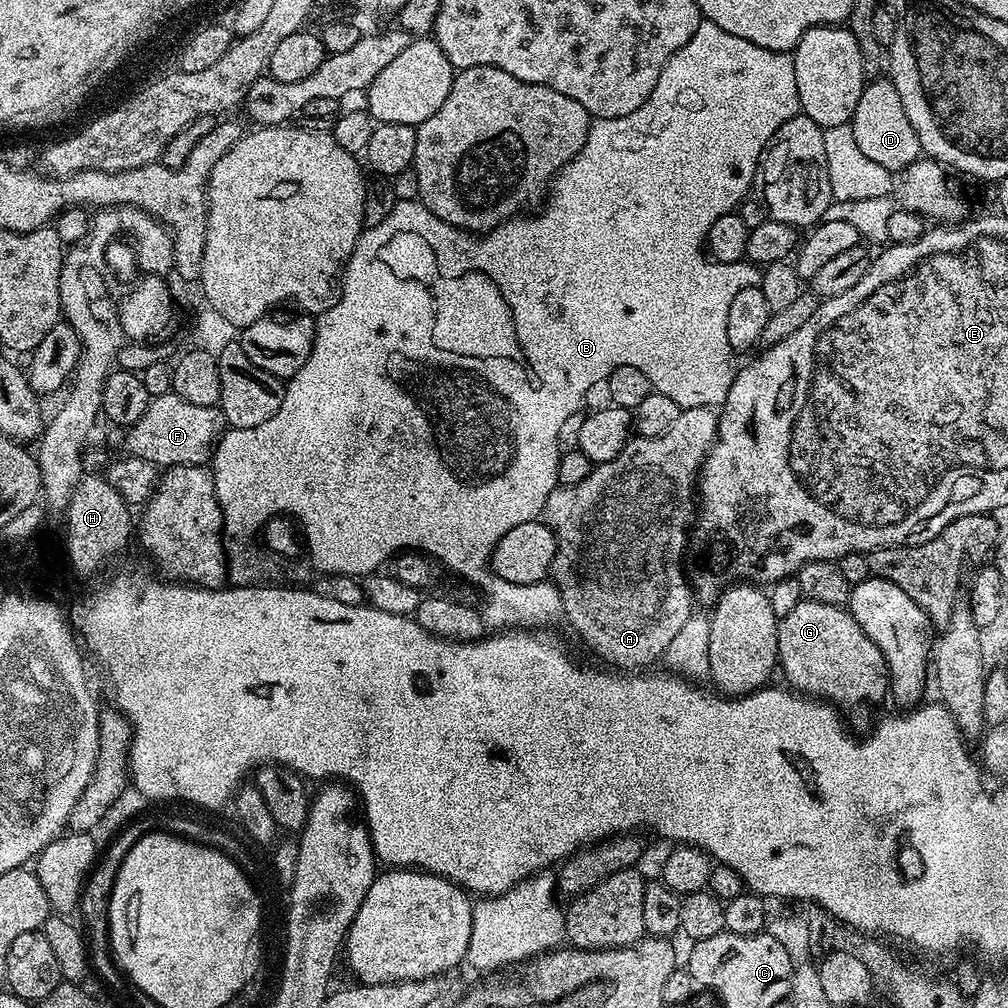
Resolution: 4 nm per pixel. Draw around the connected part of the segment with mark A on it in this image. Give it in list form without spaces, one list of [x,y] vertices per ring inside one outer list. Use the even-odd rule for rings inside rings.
[[[682,408],[670,430],[666,430],[660,436],[633,435],[622,450],[622,454],[618,454],[618,458],[610,458],[610,462],[595,465],[592,472],[586,474],[586,478],[582,478],[582,482],[557,486],[550,494],[550,498],[546,498],[542,520],[556,539],[556,557],[552,563],[550,576],[553,581],[556,579],[554,588],[564,607],[563,619],[568,619],[569,626],[608,663],[605,665],[615,666],[620,670],[640,670],[645,666],[655,665],[652,663],[663,657],[670,642],[674,642],[678,630],[682,630],[682,626],[686,626],[686,622],[694,615],[692,608],[694,593],[686,572],[684,576],[684,547],[688,544],[688,523],[691,520],[693,523],[694,520],[694,493],[698,488],[698,473],[704,459],[708,457],[708,451],[716,442],[717,419],[717,413],[711,408]]]

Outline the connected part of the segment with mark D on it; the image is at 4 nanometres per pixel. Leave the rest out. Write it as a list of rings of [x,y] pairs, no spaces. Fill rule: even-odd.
[[[874,78],[865,85],[850,123],[860,151],[893,174],[904,171],[913,161],[921,157],[918,134],[910,125],[905,110],[902,109],[902,100],[891,79]]]

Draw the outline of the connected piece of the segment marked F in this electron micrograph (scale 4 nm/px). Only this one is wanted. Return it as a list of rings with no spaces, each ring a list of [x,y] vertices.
[[[176,392],[153,396],[146,414],[127,429],[124,440],[127,455],[146,458],[146,462],[167,470],[174,466],[204,466],[216,452],[216,444],[226,431],[224,413],[217,406],[193,406]]]

